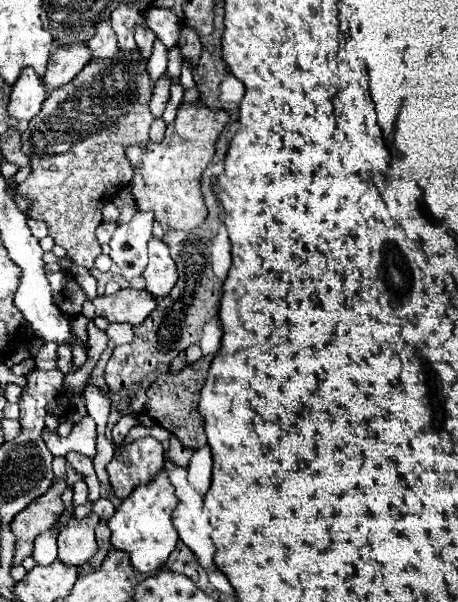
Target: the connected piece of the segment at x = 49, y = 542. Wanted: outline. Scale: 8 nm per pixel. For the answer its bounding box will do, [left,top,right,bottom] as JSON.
[33,532,57,566]

